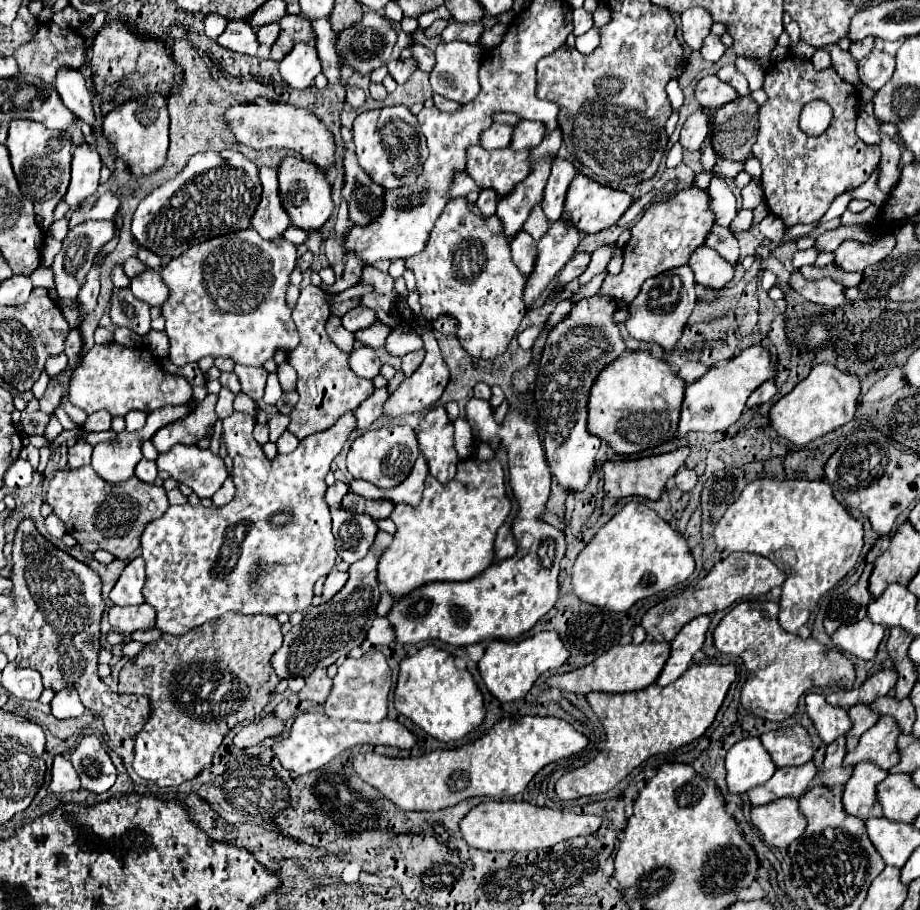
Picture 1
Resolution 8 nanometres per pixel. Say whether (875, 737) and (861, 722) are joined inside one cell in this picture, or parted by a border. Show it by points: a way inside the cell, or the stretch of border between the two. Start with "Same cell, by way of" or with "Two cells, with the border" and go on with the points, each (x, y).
Two cells, with the border (846, 752), (852, 751), (857, 747), (861, 735), (871, 729), (873, 725), (876, 725), (880, 717)

